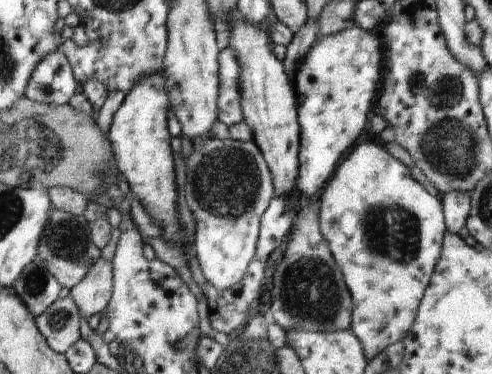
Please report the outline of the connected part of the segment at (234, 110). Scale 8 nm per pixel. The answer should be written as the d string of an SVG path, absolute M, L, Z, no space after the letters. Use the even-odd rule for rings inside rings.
M226 47L219 57L221 63L221 92L218 96L218 121L225 126L245 120L242 113L242 63L233 48Z

